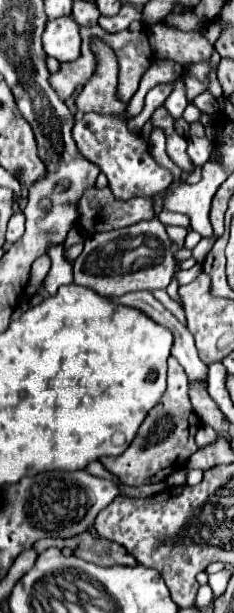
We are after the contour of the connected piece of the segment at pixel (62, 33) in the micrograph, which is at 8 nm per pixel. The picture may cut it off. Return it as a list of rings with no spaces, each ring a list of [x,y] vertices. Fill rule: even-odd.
[[[62,17],[46,23],[42,33],[42,45],[46,55],[64,61],[74,61],[80,55],[80,33],[72,17]]]

